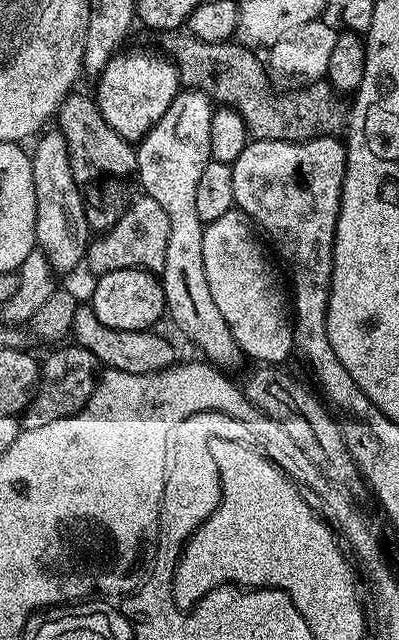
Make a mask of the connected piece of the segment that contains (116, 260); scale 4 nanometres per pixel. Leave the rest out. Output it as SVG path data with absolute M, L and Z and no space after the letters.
M142 194L139 197L139 200L137 197L126 209L116 226L101 233L89 245L84 264L94 271L95 277L125 268L143 268L145 272L161 273L164 254L168 251L168 214L164 214L160 202L156 202L151 196Z

